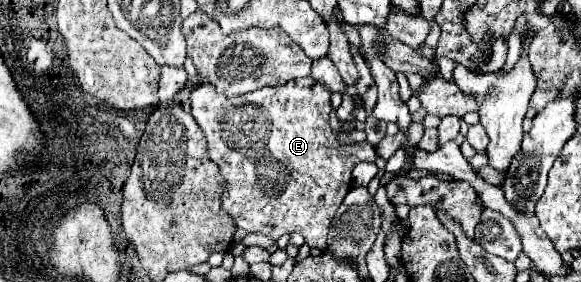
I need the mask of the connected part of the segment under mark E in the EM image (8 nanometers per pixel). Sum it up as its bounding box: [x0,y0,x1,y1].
[191,77,377,251]

